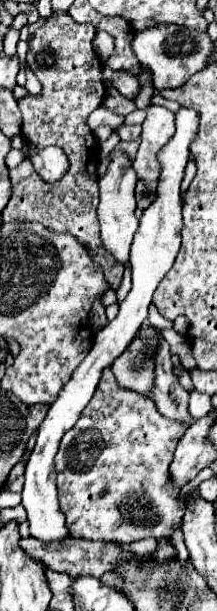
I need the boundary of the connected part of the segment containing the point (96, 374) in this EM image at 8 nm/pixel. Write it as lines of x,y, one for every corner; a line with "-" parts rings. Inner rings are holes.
180,108
176,114
176,134
172,140
158,152
158,160
162,166
160,178
158,178
158,190
154,202
144,210
140,218
140,228
134,236
132,248
130,248
130,264
132,264
132,290
128,292
126,300
120,302
118,316
100,328
96,334
96,342
92,344
92,350
88,356
80,362
80,366
74,370
70,382
60,390
58,400
50,406
40,430
36,446
30,454
30,460
26,464
26,482
22,490
22,506
28,512
30,522
30,536
42,542
64,542
68,538
68,528
64,526
64,514
60,512
58,498
56,498
56,470
54,470
54,456
58,450
58,444
68,428
76,424
82,410
86,408
88,400
92,398
102,370
110,368
112,362
128,348
128,342
136,338
140,326
144,324
148,316
148,304
152,302
152,294
164,274
174,264
174,258
180,250
180,230
182,230
182,202
180,202
180,182
184,176
184,168
190,156
190,142
194,140
198,130
198,114
188,108

